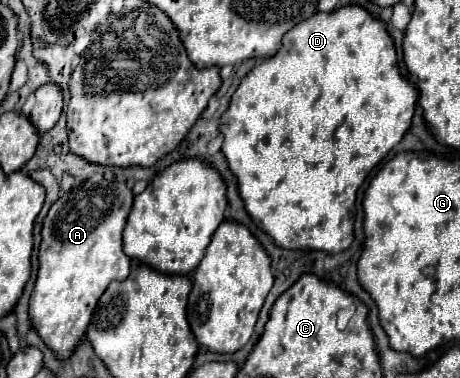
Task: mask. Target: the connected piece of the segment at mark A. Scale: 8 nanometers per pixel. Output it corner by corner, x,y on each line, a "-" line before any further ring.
88,179
60,195
42,223
38,279
28,303
32,325
42,341
64,361
82,341
94,307
112,281
124,281
130,259
122,251
122,231
130,213
132,189
116,179

